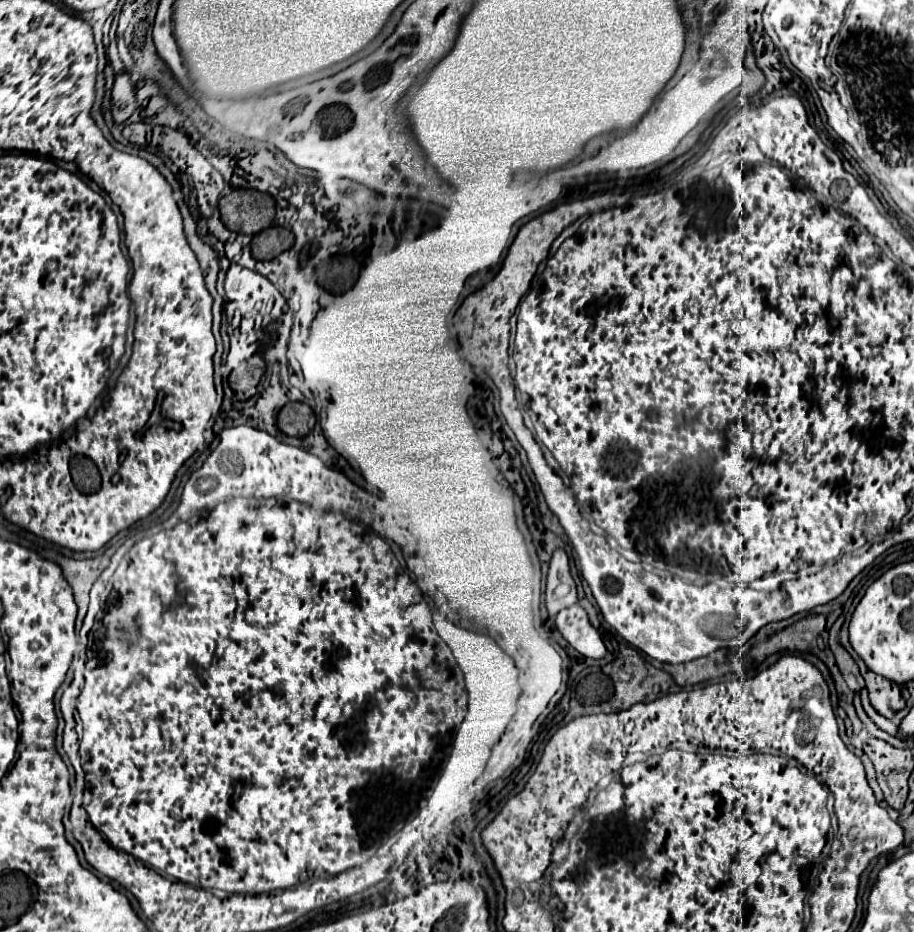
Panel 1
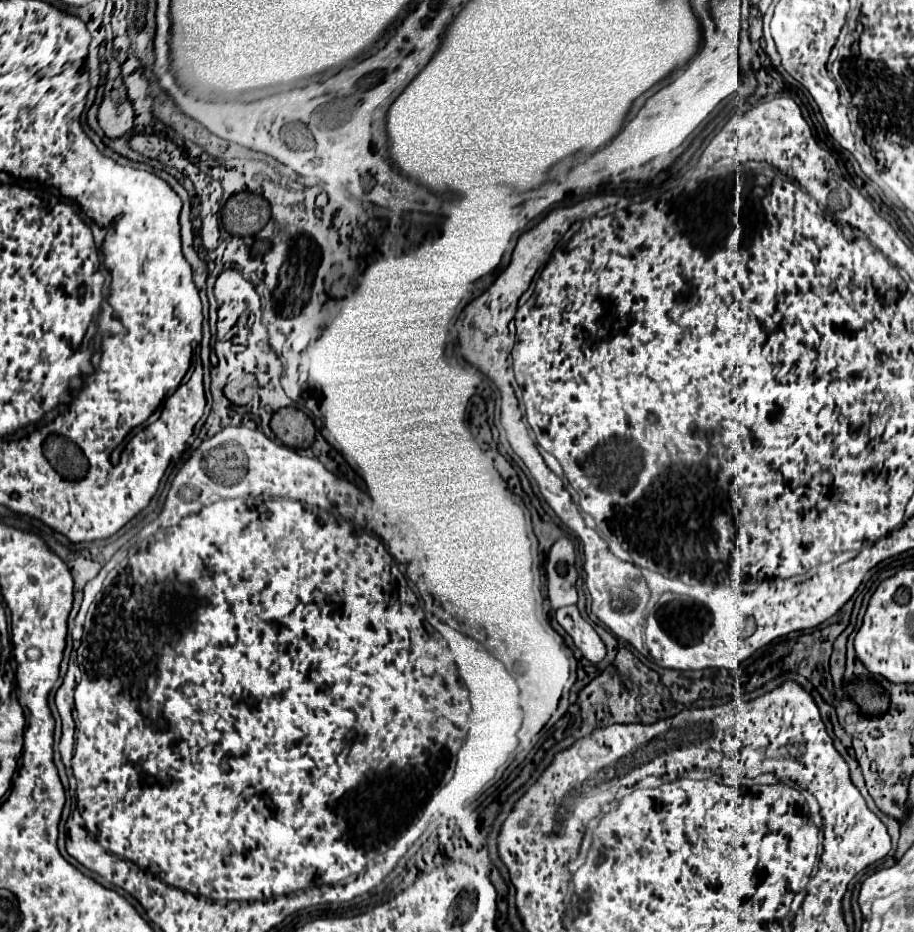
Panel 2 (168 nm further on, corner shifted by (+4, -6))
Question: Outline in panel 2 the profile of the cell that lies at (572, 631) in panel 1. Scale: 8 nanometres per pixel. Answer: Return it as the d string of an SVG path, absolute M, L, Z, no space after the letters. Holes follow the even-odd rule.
M577 605L561 607L555 615L557 623L567 631L567 635L573 639L575 647L583 653L585 659L591 663L599 663L605 657L605 645L595 633L595 629L579 615Z

